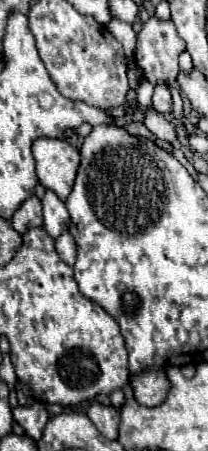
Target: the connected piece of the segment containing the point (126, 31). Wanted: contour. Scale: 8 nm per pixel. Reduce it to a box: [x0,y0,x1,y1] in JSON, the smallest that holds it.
[106,19,136,55]

